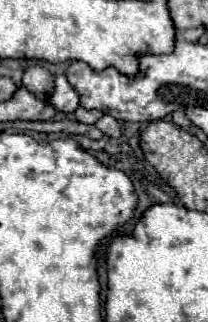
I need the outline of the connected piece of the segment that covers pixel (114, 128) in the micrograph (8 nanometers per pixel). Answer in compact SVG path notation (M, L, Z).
M102 115L94 125L108 137L120 137L120 133L122 133L120 123L112 115Z

